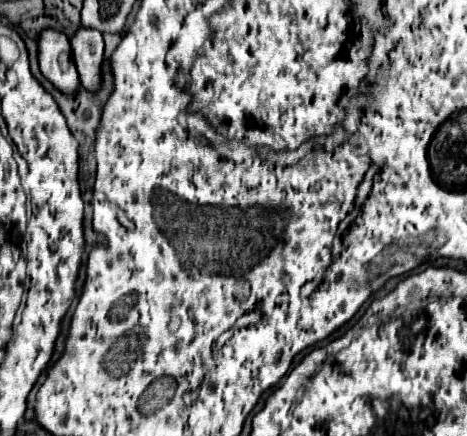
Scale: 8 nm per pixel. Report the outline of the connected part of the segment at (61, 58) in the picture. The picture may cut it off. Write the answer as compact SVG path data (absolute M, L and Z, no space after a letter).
M44 30L38 38L42 74L64 94L74 96L80 88L76 64L70 54L70 38L56 30Z

